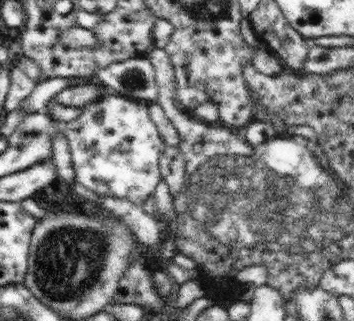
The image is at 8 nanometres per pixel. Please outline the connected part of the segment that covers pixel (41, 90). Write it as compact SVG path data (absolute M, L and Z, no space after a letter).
M62 77L46 78L43 82L36 83L34 90L18 105L27 115L44 111L47 102L66 87L87 84L94 81L93 78Z

